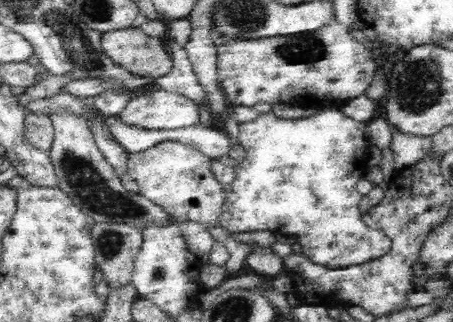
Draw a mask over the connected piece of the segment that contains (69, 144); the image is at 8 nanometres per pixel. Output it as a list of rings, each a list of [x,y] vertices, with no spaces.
[[[52,114],[49,117],[54,128],[54,139],[49,157],[53,163],[53,168],[57,177],[57,185],[68,197],[72,198],[74,205],[77,205],[89,218],[96,221],[114,221],[118,223],[128,223],[140,228],[167,226],[177,223],[163,207],[150,201],[147,197],[136,191],[128,191],[122,183],[121,177],[116,175],[115,167],[110,165],[107,157],[96,145],[96,140],[91,130],[91,126],[86,120],[78,116],[64,114]]]

